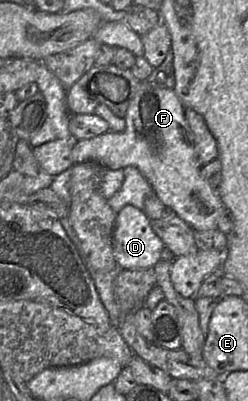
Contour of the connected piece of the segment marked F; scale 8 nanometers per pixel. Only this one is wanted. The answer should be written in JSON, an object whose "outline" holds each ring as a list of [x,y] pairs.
{"outline":[[[141,81],[124,117],[125,129],[74,141],[73,165],[95,162],[111,170],[134,166],[149,181],[160,201],[194,230],[217,229],[219,219],[227,209],[216,184],[201,174],[201,166],[190,140],[185,109],[173,89],[159,88]]]}

